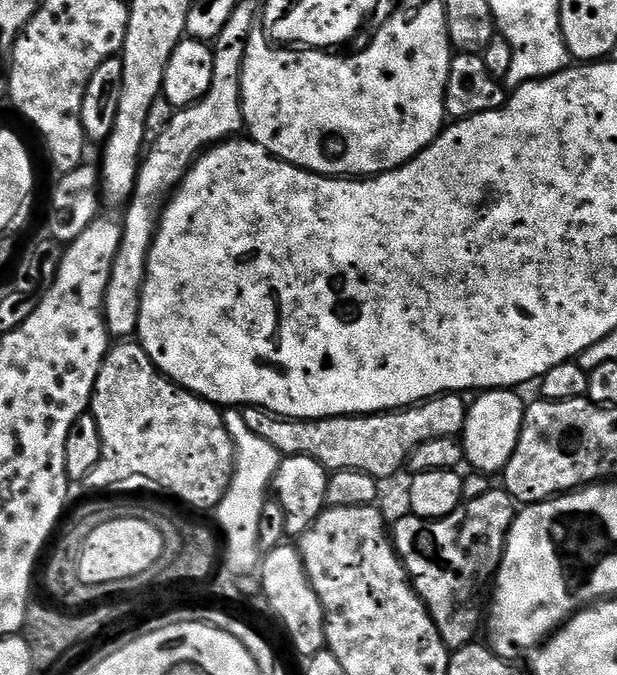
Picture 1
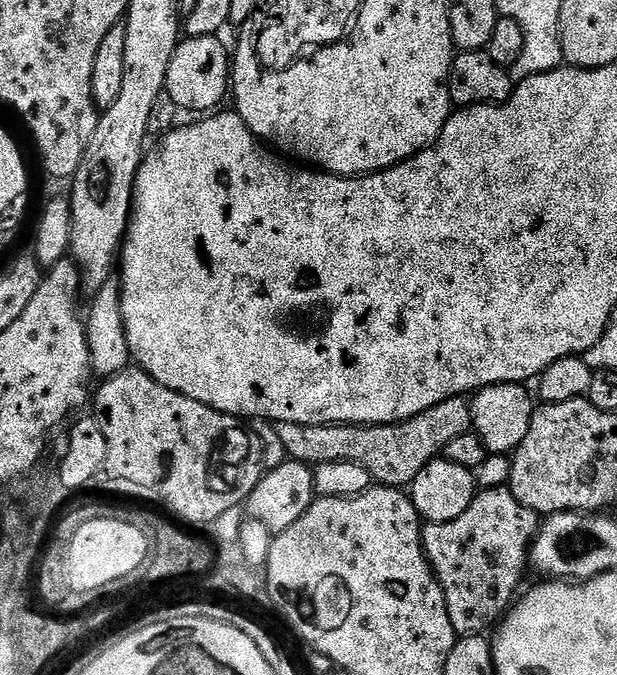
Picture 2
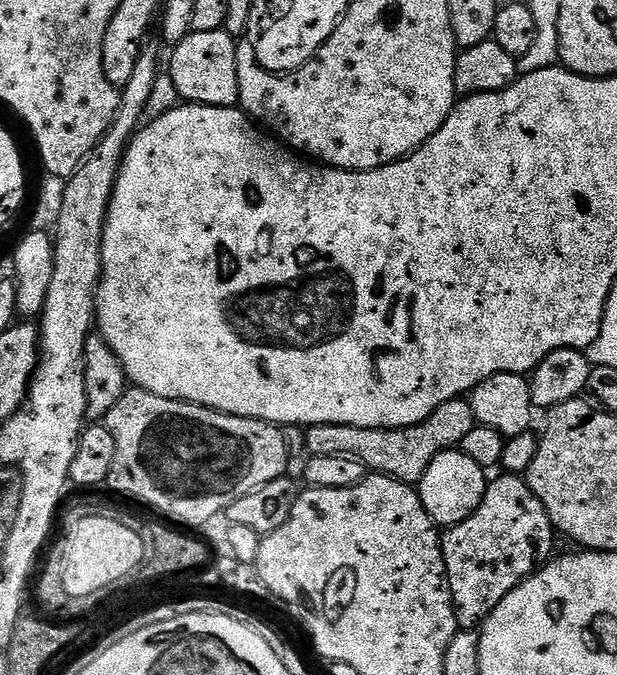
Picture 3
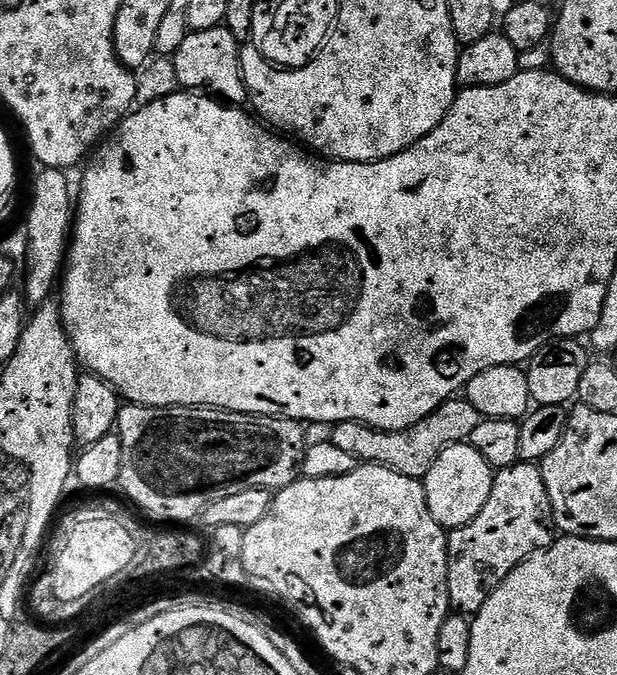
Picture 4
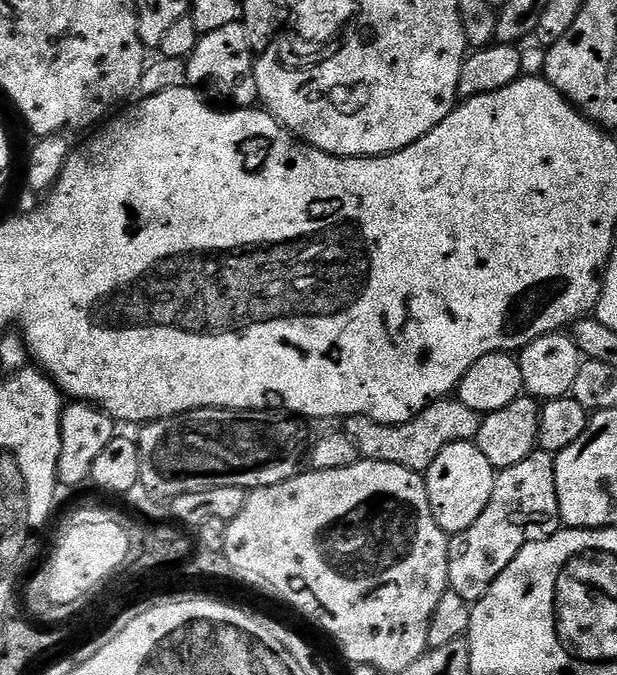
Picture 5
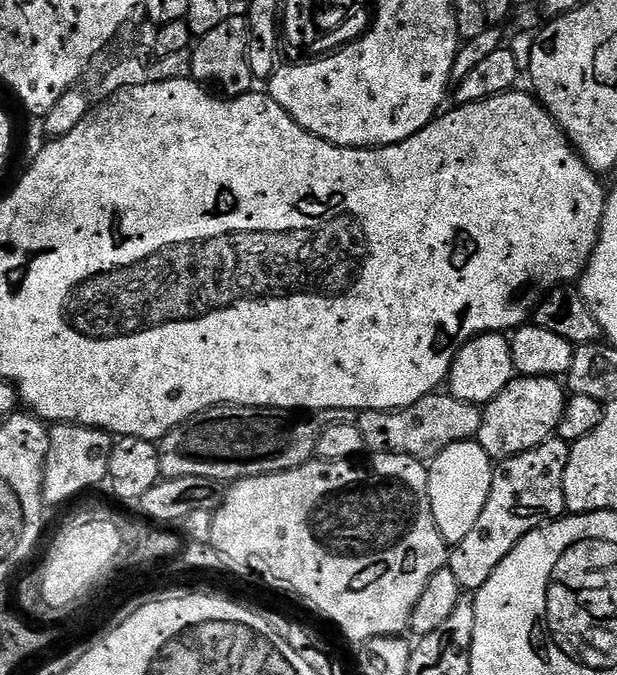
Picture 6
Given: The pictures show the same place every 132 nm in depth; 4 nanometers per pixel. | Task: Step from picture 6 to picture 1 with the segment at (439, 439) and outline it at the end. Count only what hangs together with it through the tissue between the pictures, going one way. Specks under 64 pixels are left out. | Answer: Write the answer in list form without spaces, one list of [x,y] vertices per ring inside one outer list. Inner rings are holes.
[[[445,394],[411,408],[375,416],[331,416],[329,420],[285,420],[263,408],[243,409],[244,421],[258,438],[266,438],[284,456],[309,456],[332,472],[358,470],[385,482],[407,465],[410,454],[424,442],[456,438],[464,431],[468,404],[460,394]]]

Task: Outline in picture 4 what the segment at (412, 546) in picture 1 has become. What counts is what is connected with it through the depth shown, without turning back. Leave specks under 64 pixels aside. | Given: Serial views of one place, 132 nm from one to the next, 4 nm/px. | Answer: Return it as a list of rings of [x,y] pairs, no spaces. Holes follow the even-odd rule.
[[[525,462],[499,469],[478,518],[448,532],[449,605],[460,614],[480,612],[486,598],[502,586],[505,578],[523,560],[549,548],[553,539],[552,507],[543,471],[535,463]]]

